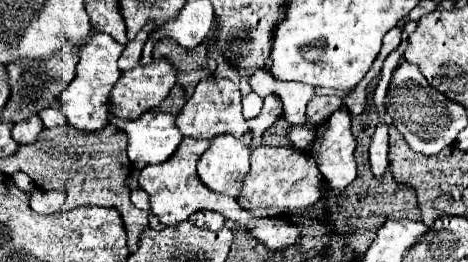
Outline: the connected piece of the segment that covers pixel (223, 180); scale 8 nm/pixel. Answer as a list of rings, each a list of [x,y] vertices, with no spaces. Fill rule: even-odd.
[[[222,134],[222,136],[214,136],[210,142],[210,148],[202,154],[202,158],[198,160],[198,176],[200,180],[214,192],[238,198],[240,190],[242,190],[242,180],[244,176],[250,172],[250,148],[244,146],[238,138],[230,136],[230,134]]]

